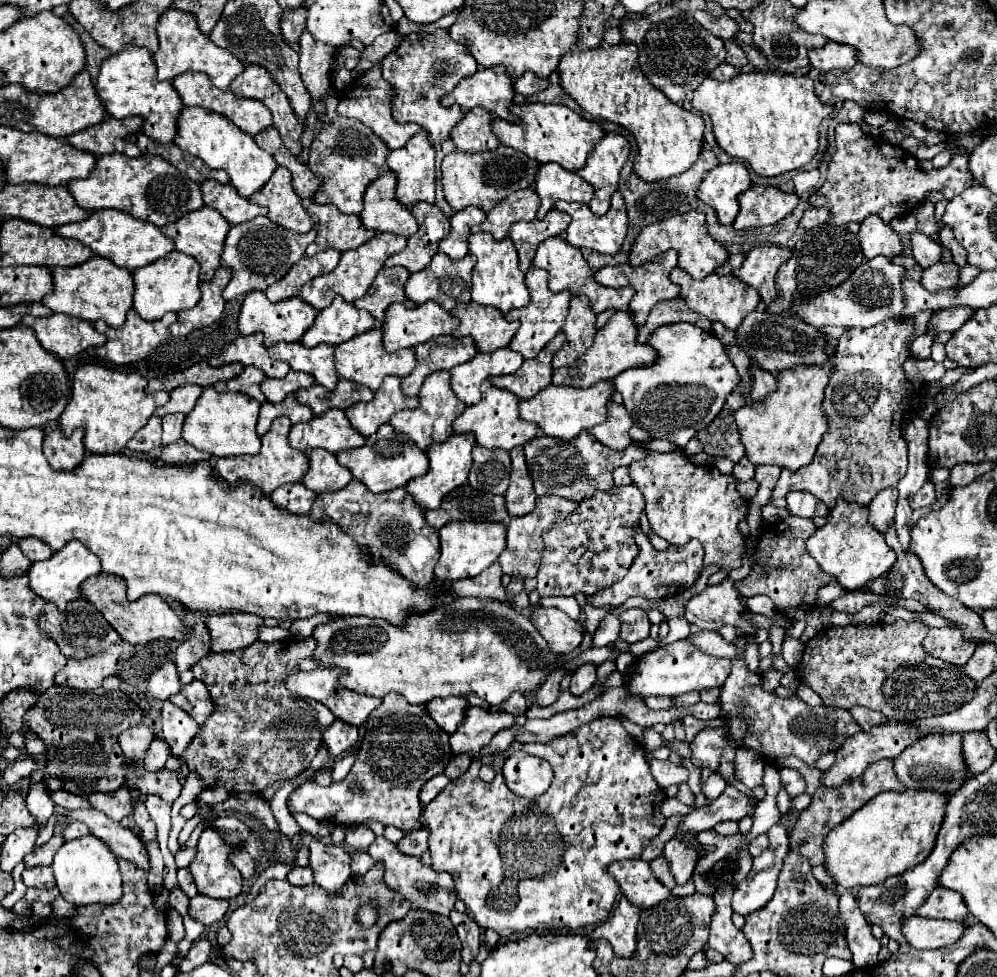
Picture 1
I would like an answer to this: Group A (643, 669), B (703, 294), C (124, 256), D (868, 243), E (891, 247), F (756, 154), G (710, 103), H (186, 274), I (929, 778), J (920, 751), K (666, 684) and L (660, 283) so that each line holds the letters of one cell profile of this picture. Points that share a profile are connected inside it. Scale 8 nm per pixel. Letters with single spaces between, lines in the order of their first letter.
A K
B
C
D E
F G
H
I J
L

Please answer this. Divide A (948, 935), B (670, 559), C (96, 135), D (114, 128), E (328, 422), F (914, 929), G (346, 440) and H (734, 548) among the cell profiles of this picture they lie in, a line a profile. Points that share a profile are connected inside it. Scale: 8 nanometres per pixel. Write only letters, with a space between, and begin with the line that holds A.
A F
B
C D
E G
H

